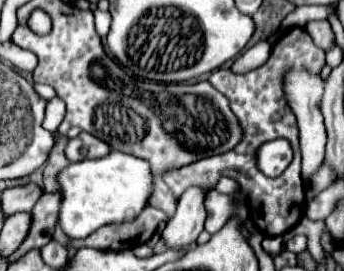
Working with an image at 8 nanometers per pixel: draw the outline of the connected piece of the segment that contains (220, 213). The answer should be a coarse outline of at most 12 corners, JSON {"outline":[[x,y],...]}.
{"outline":[[211,190],[205,200],[205,230],[215,234],[233,212],[249,218],[247,206],[235,206],[227,196]]}

